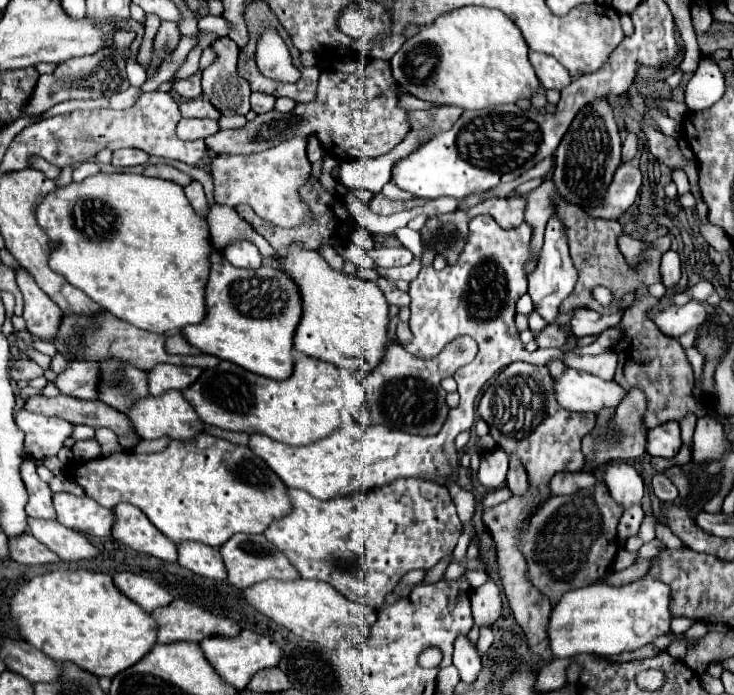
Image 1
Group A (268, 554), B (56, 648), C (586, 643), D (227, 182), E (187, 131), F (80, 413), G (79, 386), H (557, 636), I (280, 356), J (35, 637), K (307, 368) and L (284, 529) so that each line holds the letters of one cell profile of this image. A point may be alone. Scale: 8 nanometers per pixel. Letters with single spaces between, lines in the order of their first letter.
A
B J
C H
D
E
F
G
I
K
L

